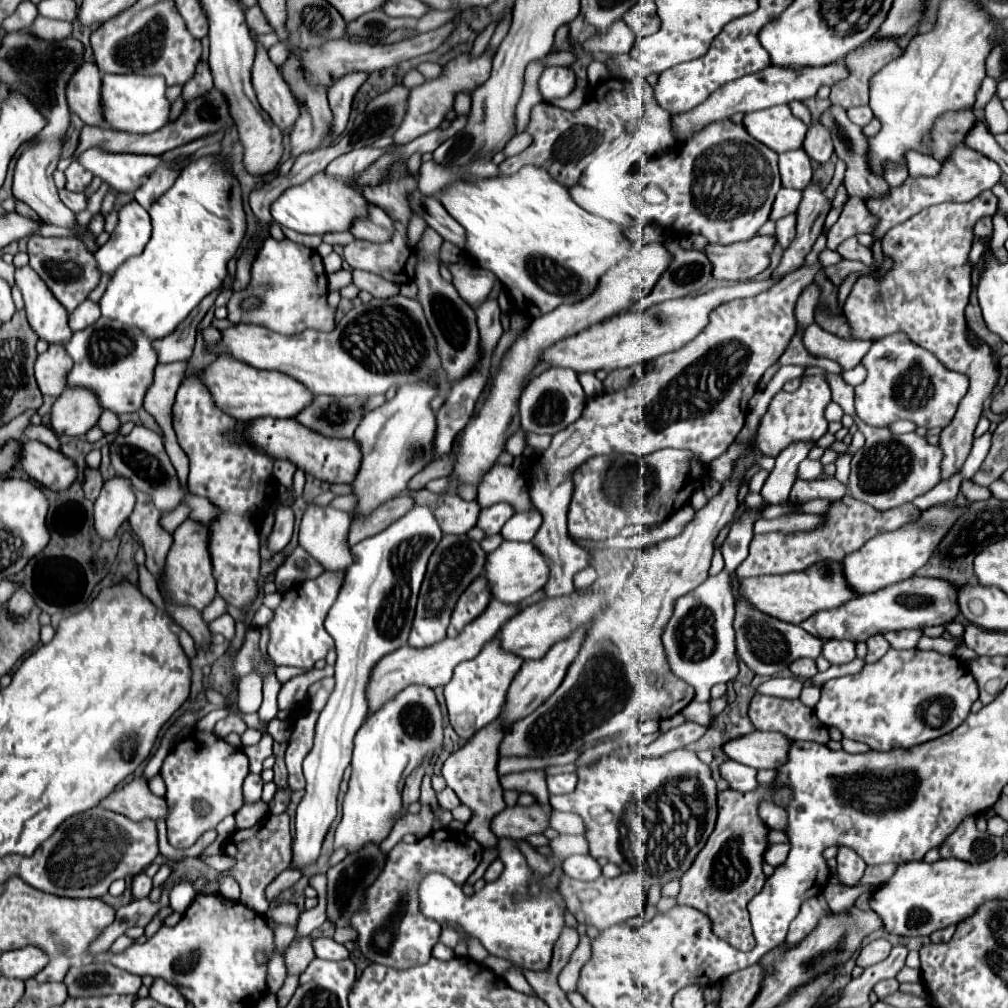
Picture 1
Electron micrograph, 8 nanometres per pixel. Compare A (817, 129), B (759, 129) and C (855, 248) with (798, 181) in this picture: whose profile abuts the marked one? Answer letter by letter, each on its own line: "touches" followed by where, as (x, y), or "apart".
A: touches (807, 153)
B: touches (789, 150)
C: apart

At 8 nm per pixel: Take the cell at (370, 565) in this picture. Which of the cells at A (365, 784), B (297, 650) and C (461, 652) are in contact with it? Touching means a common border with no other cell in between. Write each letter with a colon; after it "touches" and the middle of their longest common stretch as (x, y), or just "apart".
A: touches (353, 741)
B: touches (329, 610)
C: touches (371, 672)

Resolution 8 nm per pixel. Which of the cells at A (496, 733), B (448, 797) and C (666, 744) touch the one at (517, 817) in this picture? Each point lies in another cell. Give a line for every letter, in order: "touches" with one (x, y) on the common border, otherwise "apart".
A: touches (492, 821)
B: apart
C: apart

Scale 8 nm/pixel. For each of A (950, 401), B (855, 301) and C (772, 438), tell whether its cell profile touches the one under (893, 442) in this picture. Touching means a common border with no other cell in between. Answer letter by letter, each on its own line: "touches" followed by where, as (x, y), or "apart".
A: touches (862, 420)
B: touches (940, 461)
C: touches (826, 380)

